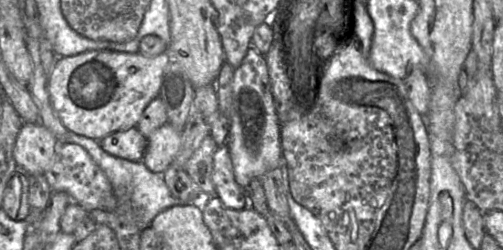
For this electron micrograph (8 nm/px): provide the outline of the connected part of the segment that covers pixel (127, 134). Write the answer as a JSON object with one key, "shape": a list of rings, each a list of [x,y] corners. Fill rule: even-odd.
{"shape":[[[132,127],[107,135],[99,144],[113,156],[130,161],[142,161],[147,148],[147,138],[137,127]]]}

